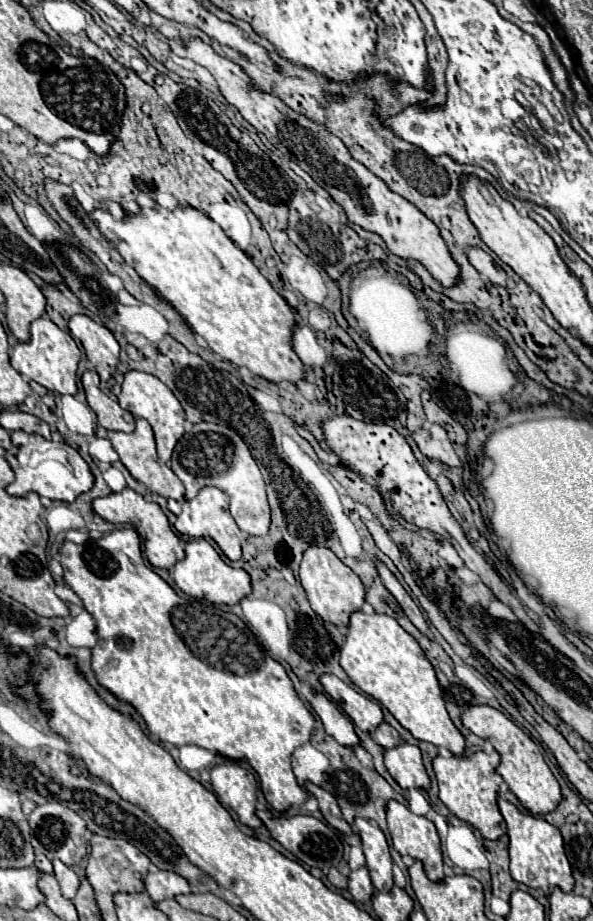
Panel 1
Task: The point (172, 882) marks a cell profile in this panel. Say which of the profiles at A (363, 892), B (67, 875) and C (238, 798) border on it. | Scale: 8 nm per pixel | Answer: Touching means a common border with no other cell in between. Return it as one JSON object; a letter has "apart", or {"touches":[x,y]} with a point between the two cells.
{"A":"apart","B":"apart","C":"apart"}

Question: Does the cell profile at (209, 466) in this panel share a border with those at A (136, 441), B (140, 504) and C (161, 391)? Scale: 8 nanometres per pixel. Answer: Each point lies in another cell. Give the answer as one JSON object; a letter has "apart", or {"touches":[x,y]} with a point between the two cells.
{"A":{"touches":[176,476]},"B":"apart","C":{"touches":[174,446]}}

